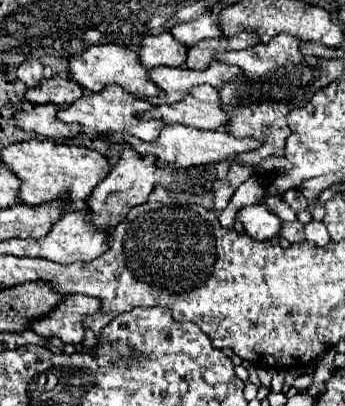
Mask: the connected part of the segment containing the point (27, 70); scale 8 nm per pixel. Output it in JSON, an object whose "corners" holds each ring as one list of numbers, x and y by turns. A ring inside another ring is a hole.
{"corners":[[36,59,24,61,24,63,18,67,16,75,18,75,18,79,20,79,26,87,36,87,36,85,40,85,40,81,44,79,44,75,42,75,42,65,40,65]]}

